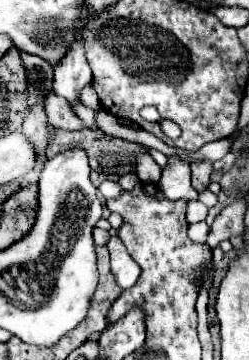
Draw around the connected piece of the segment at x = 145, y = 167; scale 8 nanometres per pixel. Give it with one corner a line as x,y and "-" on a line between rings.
139,154
139,158
135,158
135,174
139,176
139,180
147,180
147,182
159,182
161,178
161,168
159,164
149,156
149,154

